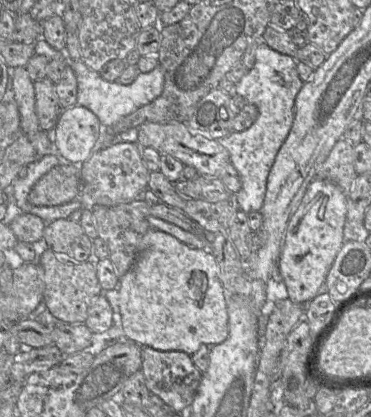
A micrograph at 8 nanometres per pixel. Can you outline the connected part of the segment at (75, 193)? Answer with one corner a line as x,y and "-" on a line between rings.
57,165
43,175
28,195
33,206
57,206
77,199
81,193
80,165

